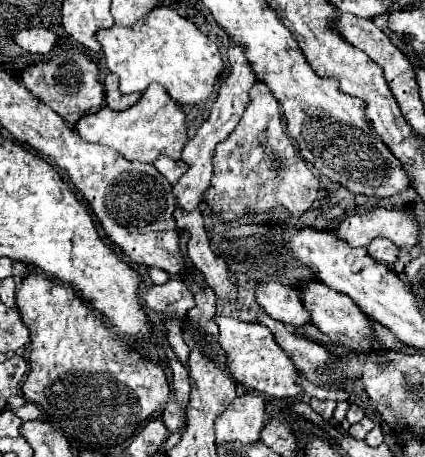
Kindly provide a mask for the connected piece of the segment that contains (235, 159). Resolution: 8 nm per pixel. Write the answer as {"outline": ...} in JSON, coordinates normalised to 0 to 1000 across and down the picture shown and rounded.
{"outline":[[[602,182],[588,195],[588,230],[565,269],[536,304],[508,322],[499,409],[480,427],[480,444],[532,488],[565,479],[579,457],[602,466],[668,453],[687,470],[711,470],[744,435],[748,409],[748,392],[720,365],[715,348],[696,339],[687,304],[668,291],[659,225],[645,217],[631,186]]]}

